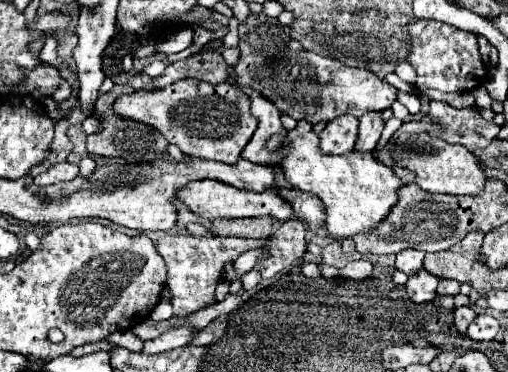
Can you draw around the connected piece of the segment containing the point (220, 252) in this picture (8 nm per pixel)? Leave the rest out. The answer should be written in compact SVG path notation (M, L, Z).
M165 236L157 242L157 250L167 264L167 288L171 290L171 304L175 316L185 316L199 310L205 304L213 304L215 280L221 278L225 262L235 260L241 252L257 248L257 240L245 238L221 238L221 236Z

